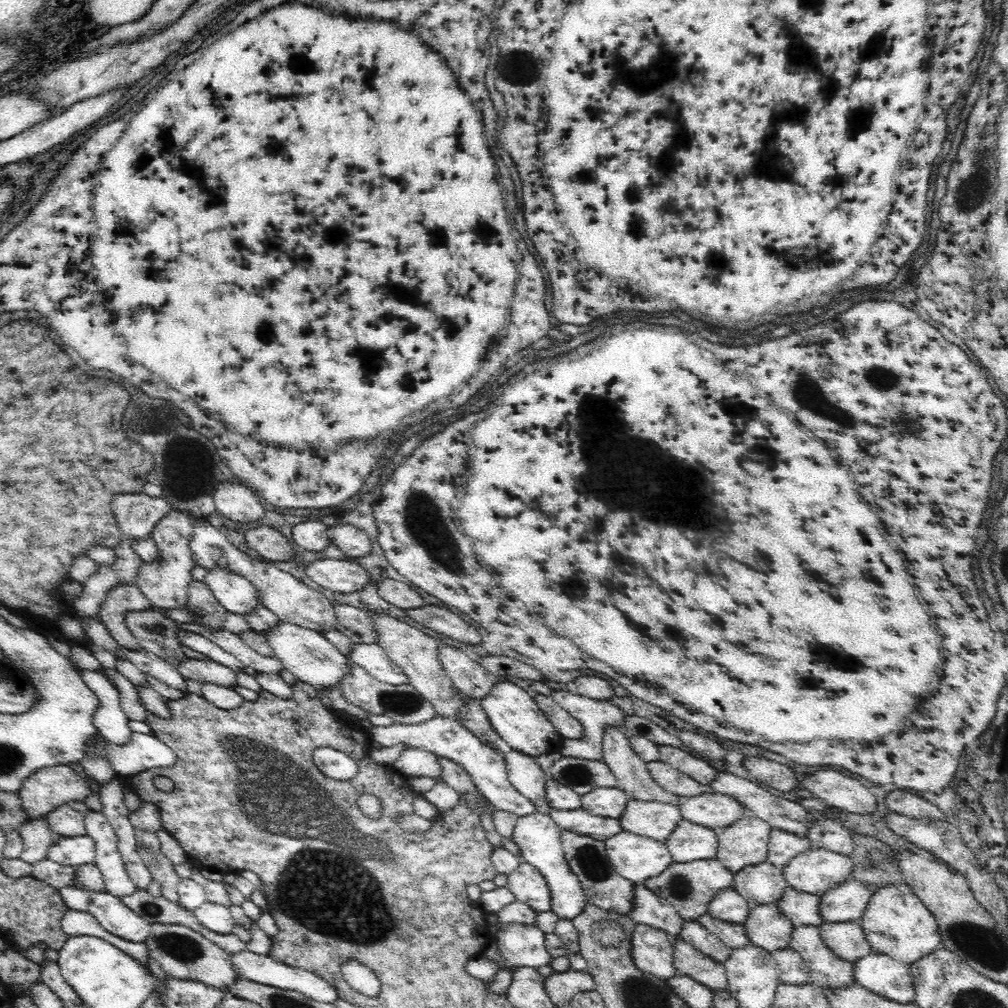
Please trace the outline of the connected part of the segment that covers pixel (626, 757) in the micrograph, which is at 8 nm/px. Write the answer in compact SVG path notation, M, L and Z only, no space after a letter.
M606 727L606 734L603 740L603 757L604 761L613 772L617 780L617 787L626 793L629 800L640 800L642 802L664 802L679 806L683 800L682 797L675 796L666 792L649 774L647 763L645 763L632 750L627 733L623 728Z

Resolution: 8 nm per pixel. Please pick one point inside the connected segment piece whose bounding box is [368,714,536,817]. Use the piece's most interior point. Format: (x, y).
(443, 736)

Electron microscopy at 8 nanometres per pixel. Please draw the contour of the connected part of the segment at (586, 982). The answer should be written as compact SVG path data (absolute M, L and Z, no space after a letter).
M568 970L546 978L546 991L554 1005L571 1000L578 992L595 989L593 977L584 971Z

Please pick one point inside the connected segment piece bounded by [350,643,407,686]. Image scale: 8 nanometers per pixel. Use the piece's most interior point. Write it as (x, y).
(372, 657)

